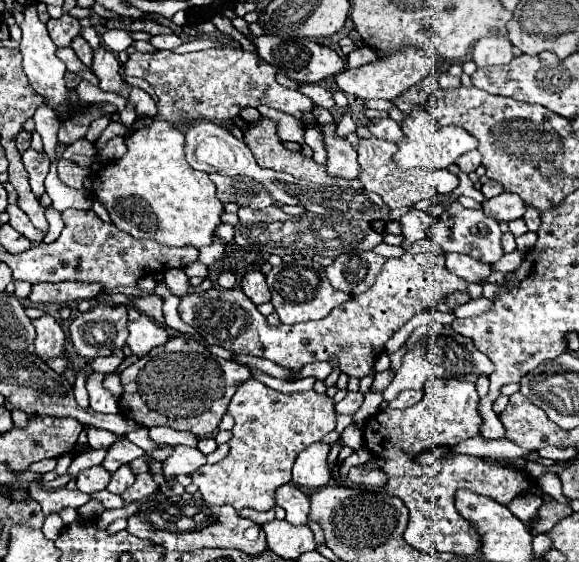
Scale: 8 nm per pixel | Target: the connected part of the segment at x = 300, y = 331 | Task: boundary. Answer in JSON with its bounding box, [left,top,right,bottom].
[178,252,468,378]

